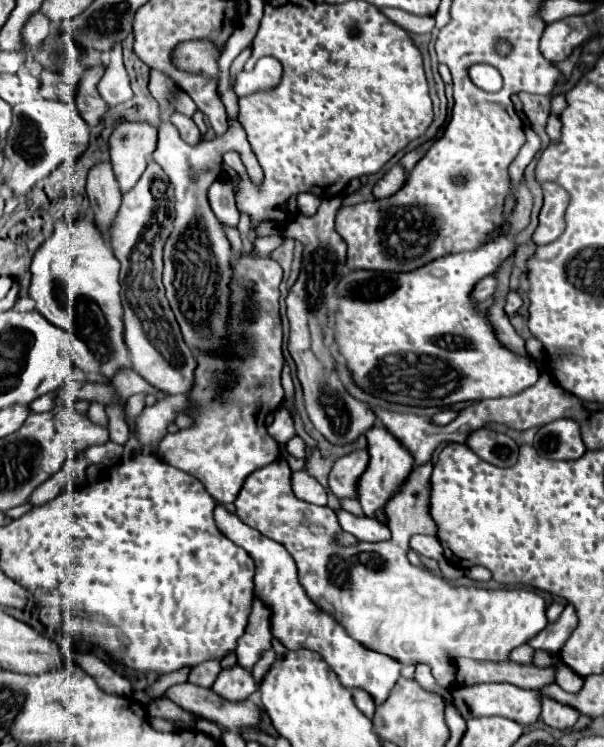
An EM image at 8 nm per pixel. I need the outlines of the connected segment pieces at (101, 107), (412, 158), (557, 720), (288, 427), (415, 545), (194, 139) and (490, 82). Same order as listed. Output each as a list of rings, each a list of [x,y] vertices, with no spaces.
[[[104,66],[88,68],[88,72],[84,72],[80,86],[78,86],[76,104],[78,104],[80,116],[86,120],[88,126],[98,126],[102,116],[108,112],[108,104],[104,102],[104,98],[98,92],[98,82],[100,82],[104,70],[106,70]]]
[[[418,146],[416,150],[408,152],[408,154],[400,160],[400,164],[406,168],[406,172],[410,172],[410,170],[412,170],[412,166],[414,166],[414,164],[416,164],[424,154],[426,154],[426,148],[428,148],[428,146]]]
[[[544,698],[542,700],[542,714],[540,714],[542,722],[548,724],[550,728],[558,728],[558,730],[568,730],[574,728],[576,720],[578,720],[578,712],[570,706],[562,706],[554,700]]]
[[[278,408],[274,414],[274,422],[268,426],[268,434],[278,442],[278,444],[286,444],[296,432],[292,426],[292,418],[284,408]]]
[[[416,534],[416,536],[410,538],[410,548],[414,552],[418,552],[420,556],[426,556],[426,558],[432,558],[432,560],[440,560],[442,558],[442,546],[440,546],[436,536]]]
[[[176,112],[176,114],[172,116],[172,122],[174,122],[174,126],[178,128],[180,136],[182,136],[188,144],[198,144],[198,142],[200,142],[200,130],[198,130],[198,126],[194,124],[192,118],[186,118],[184,114]]]
[[[476,64],[468,70],[472,82],[484,92],[498,92],[503,87],[503,79],[498,70],[488,64]]]

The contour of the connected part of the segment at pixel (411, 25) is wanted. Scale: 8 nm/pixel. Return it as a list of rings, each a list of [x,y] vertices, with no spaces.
[[[380,8],[384,12],[384,16],[388,20],[392,20],[394,24],[398,24],[400,28],[404,28],[410,34],[424,34],[424,32],[432,32],[435,27],[433,16],[412,16],[408,12],[402,10],[394,10],[394,8]]]

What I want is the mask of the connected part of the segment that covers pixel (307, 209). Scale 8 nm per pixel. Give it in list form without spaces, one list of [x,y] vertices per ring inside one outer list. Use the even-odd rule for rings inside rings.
[[[301,193],[297,197],[299,207],[302,207],[304,210],[304,214],[306,216],[312,216],[318,210],[318,206],[320,206],[320,198],[316,198],[315,195],[311,193]]]

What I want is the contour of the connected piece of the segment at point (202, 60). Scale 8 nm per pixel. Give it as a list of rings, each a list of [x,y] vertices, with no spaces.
[[[196,40],[196,42],[184,42],[180,48],[176,48],[174,62],[178,68],[192,70],[192,72],[204,72],[208,76],[218,78],[218,58],[220,52],[210,40]]]

